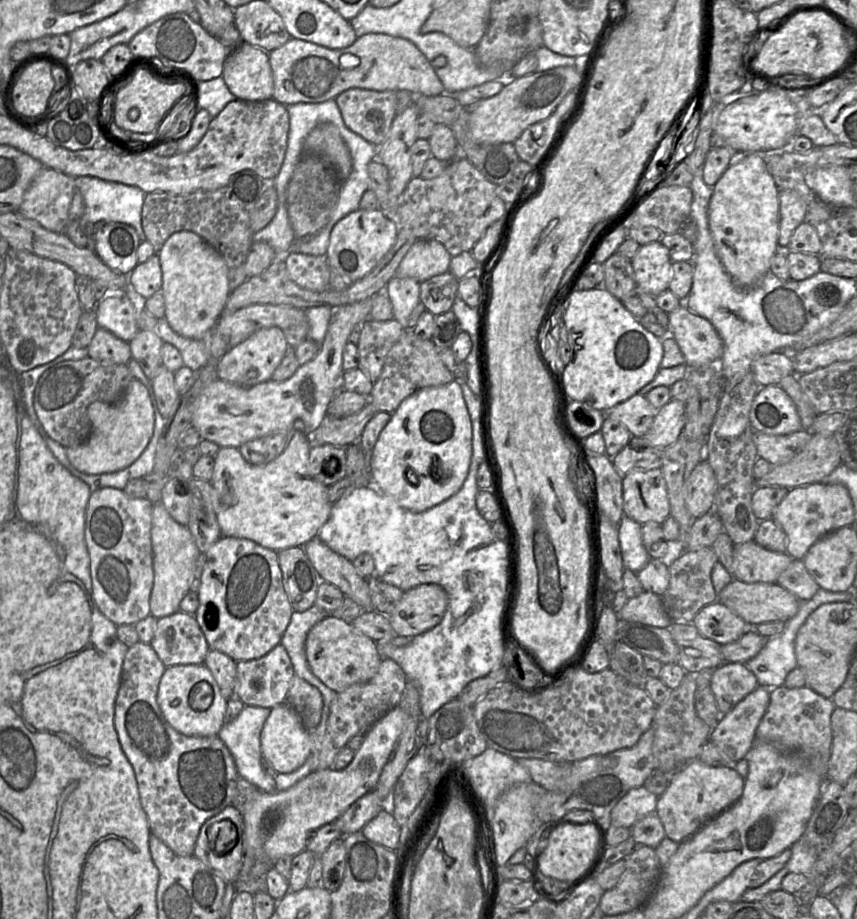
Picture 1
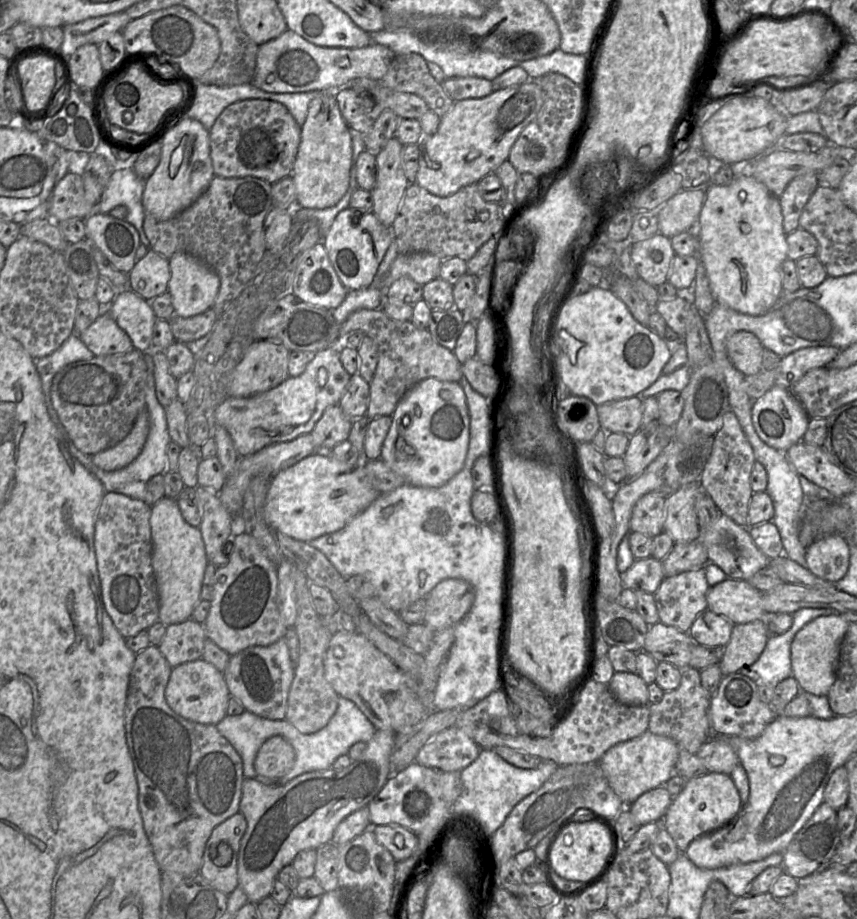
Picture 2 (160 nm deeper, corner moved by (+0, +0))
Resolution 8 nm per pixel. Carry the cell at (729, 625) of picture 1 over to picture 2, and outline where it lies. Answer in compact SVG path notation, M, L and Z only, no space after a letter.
M707 608L695 618L687 633L697 644L724 647L730 639L733 625Z

